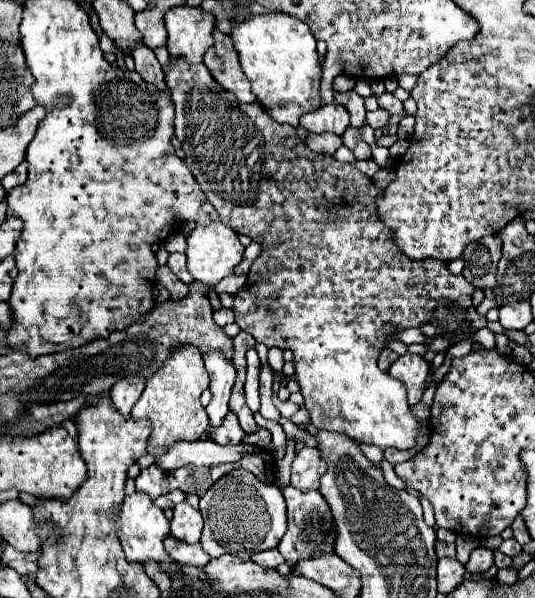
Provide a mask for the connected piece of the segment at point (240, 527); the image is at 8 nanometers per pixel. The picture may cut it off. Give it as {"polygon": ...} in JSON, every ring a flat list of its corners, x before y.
{"polygon":[[237,470,237,476,225,474,219,478,201,498,199,508,201,516,205,518,201,546,211,558,277,548,287,530,287,514,281,488,275,484,263,484,247,470]]}

